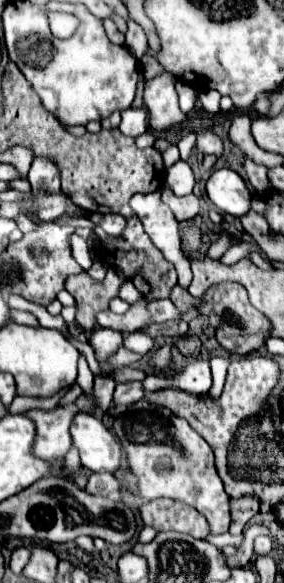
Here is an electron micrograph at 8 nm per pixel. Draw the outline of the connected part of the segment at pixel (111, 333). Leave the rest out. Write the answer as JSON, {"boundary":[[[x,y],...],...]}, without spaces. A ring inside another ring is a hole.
{"boundary":[[[98,328],[92,332],[92,338],[90,338],[90,344],[96,352],[96,358],[100,362],[100,368],[104,372],[112,372],[114,368],[106,364],[106,358],[118,350],[118,346],[122,346],[122,334],[116,332],[116,330],[106,330],[106,328]]]}

